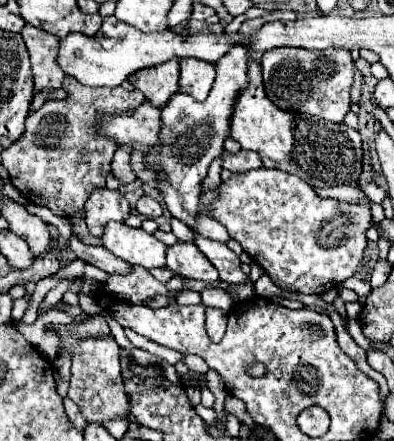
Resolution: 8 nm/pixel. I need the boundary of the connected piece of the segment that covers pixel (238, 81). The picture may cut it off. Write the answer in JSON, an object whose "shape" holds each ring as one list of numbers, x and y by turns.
{"shape":[[232,46,218,62,218,80,214,82,208,98,204,102,194,100,182,92,176,92,170,102,162,108,162,130,158,132,160,144,158,152,150,164,158,170,158,192,168,212,188,224,194,226,198,196,202,192,202,180,206,178,206,170,214,158,222,152,222,142,230,130,230,114,236,102,238,92,248,84,246,78,246,56,248,50,244,46]]}

